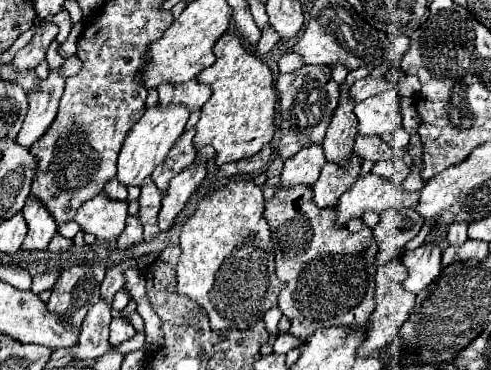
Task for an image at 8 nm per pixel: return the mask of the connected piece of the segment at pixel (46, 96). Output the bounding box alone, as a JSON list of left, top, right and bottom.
[16,70,64,146]

